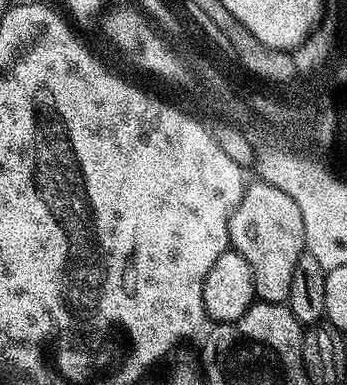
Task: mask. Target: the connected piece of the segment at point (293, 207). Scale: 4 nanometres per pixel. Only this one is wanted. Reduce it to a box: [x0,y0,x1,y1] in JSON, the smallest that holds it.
[229,181,307,304]

